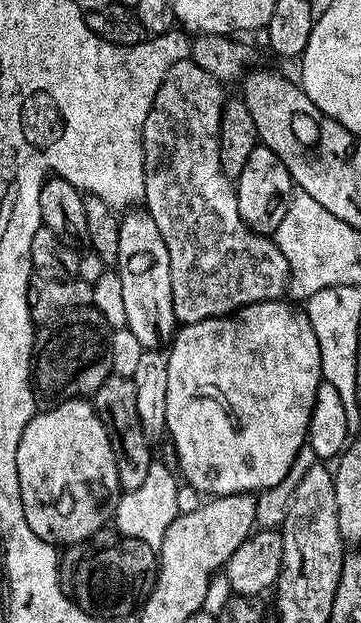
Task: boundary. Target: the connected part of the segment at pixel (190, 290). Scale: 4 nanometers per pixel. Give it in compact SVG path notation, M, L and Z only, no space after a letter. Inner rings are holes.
M191 60L173 61L166 72L166 80L158 88L158 92L152 101L150 112L144 121L142 128L142 145L144 145L144 201L149 216L158 224L158 232L162 232L162 240L166 240L166 252L170 252L170 284L172 285L172 295L174 296L174 316L177 323L189 326L202 320L218 318L226 314L231 314L233 310L240 310L244 306L249 306L255 302L271 302L285 297L288 288L288 265L286 256L275 248L269 250L231 250L224 246L232 238L232 218L234 222L234 207L236 204L236 191L233 183L225 176L218 160L218 140L220 139L220 121L222 120L222 108L226 101L225 87L216 79L210 76L210 72L202 72L198 64Z

